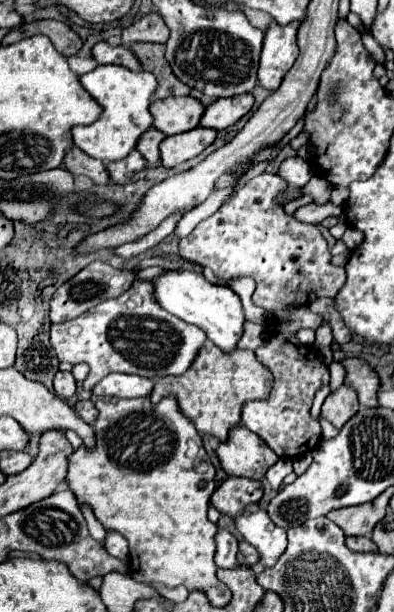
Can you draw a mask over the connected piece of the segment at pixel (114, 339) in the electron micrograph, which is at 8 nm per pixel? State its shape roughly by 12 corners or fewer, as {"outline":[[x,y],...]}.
{"outline":[[151,281],[50,328],[59,361],[183,375],[207,337]]}

